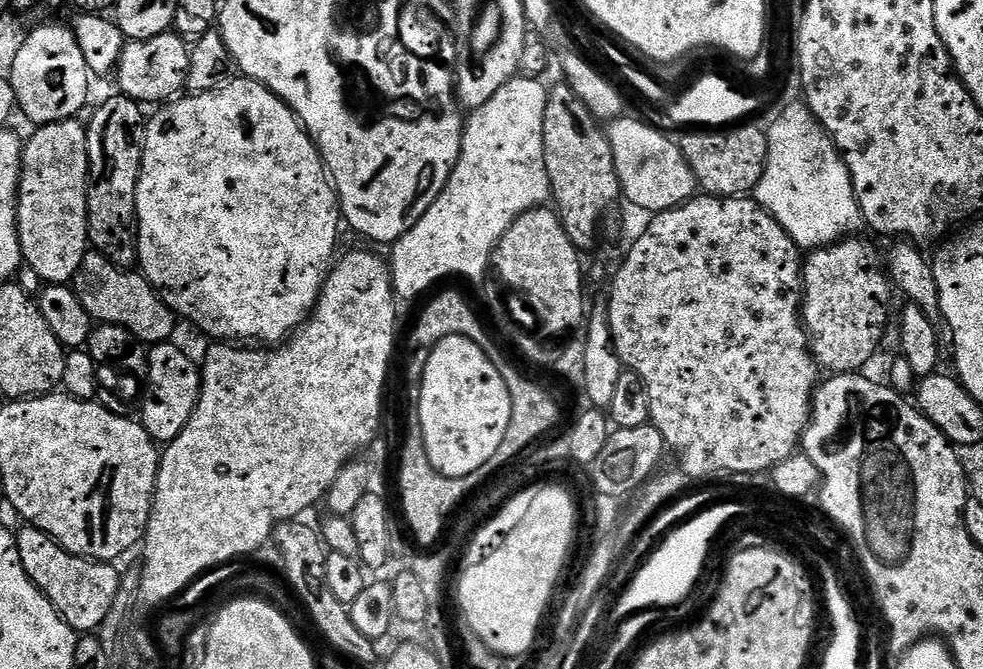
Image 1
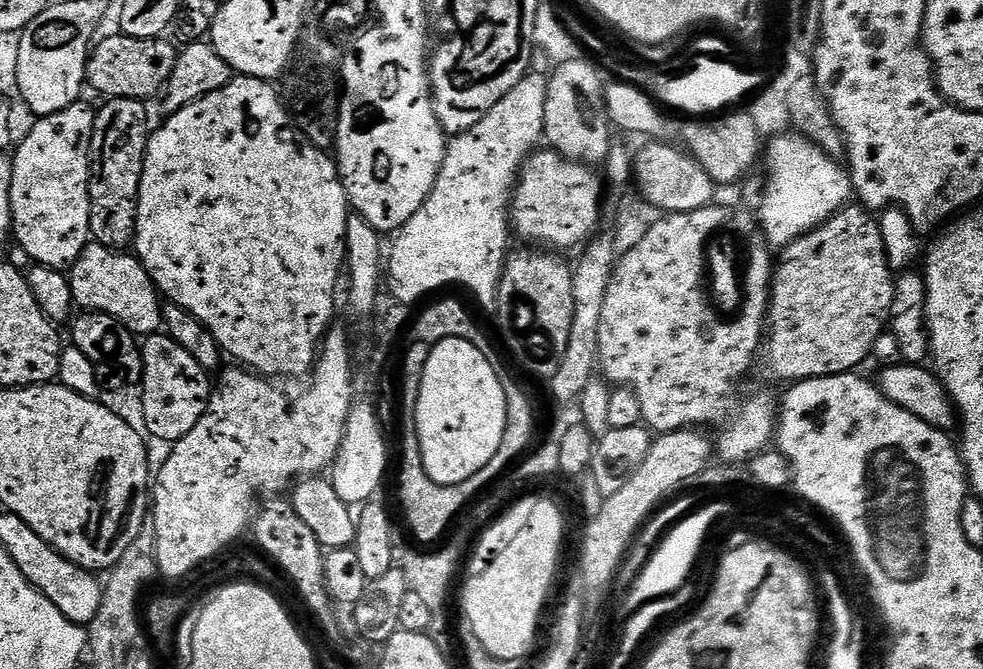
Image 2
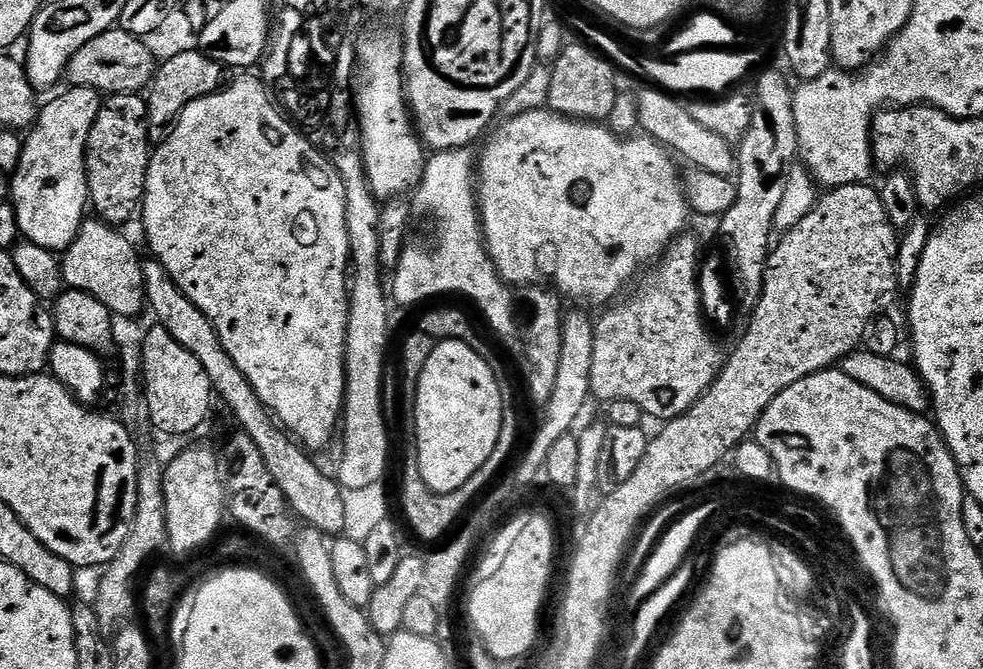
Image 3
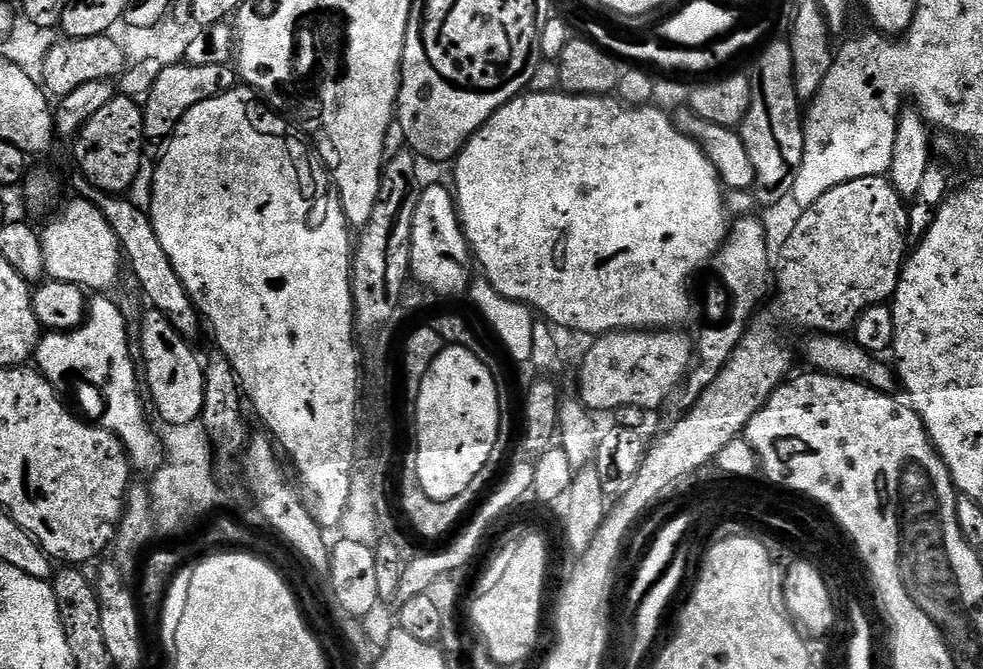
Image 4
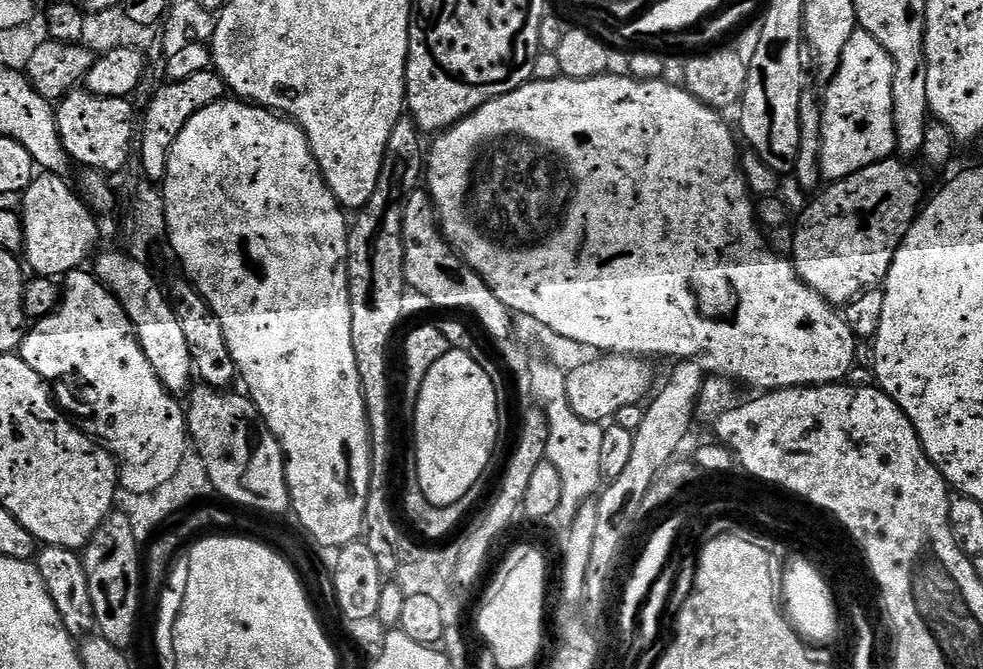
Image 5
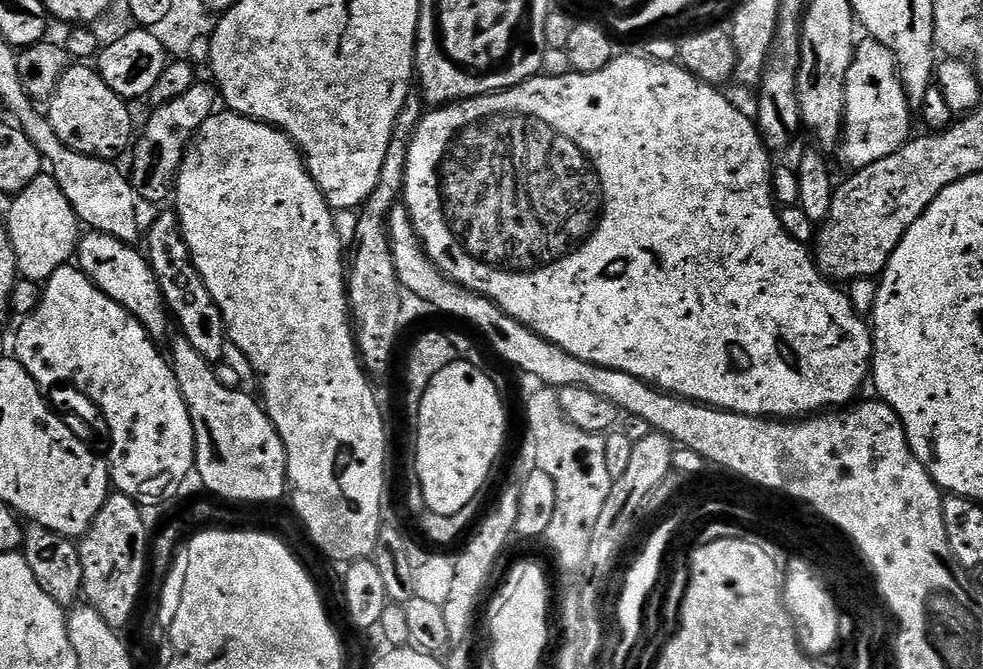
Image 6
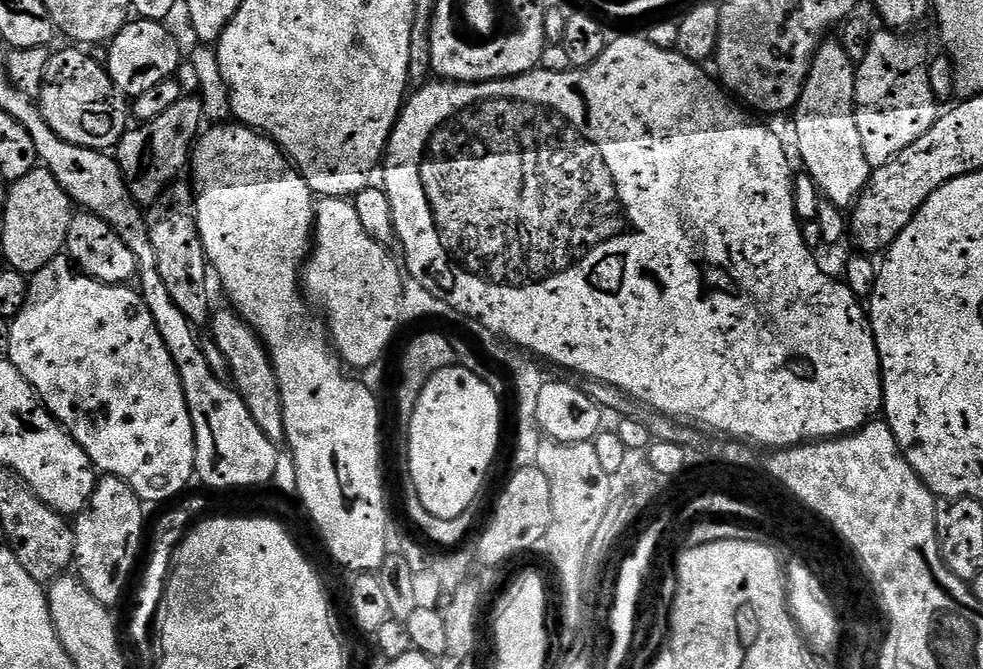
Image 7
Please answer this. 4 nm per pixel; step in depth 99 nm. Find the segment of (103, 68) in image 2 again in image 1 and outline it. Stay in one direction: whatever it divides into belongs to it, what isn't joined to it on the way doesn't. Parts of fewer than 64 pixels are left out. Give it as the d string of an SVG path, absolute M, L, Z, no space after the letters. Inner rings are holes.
M172 30L154 38L127 41L114 71L114 79L116 78L116 84L120 87L117 89L141 106L163 105L179 97L187 89L191 61L192 49L189 41Z

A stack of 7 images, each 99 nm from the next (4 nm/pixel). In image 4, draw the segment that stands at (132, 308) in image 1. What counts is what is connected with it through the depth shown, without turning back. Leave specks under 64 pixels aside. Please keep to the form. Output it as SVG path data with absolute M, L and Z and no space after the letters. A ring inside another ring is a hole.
M89 200L72 201L40 232L42 254L46 254L46 273L53 280L70 282L79 288L104 294L117 287L122 268L120 243L102 210Z

